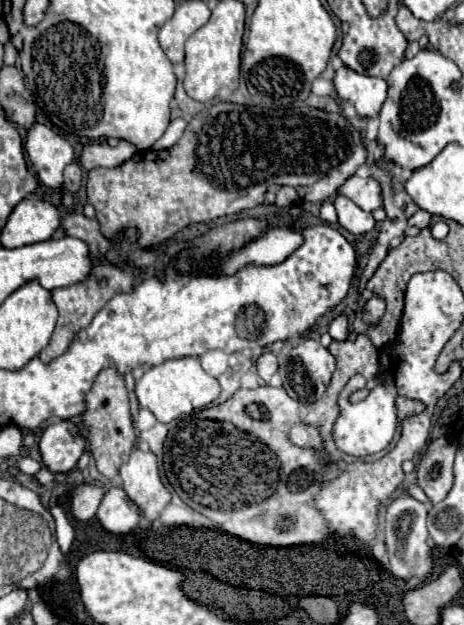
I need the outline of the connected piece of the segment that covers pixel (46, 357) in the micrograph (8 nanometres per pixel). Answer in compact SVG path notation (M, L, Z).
M97 266L91 274L91 278L87 278L81 284L73 284L67 288L55 288L51 290L53 294L53 302L59 310L59 320L55 326L55 332L51 336L51 342L47 344L47 348L39 354L41 362L49 364L53 362L57 356L63 356L69 348L69 344L73 342L73 336L77 336L77 332L81 328L87 328L93 320L93 316L115 296L121 292L131 292L133 290L133 270L129 266L119 268L119 266Z

